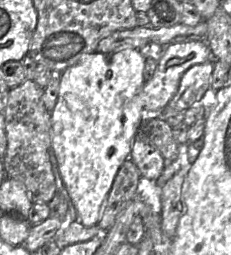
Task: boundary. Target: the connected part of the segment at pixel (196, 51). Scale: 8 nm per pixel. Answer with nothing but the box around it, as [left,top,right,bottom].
[141,40,213,115]

